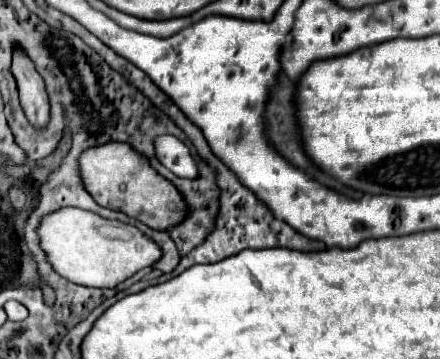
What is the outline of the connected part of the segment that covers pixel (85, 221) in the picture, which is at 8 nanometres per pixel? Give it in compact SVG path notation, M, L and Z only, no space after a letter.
M58 209L46 215L38 227L40 245L48 253L48 261L58 275L86 287L114 289L118 283L132 277L136 271L150 267L162 257L162 251L150 237L142 235L134 225L104 219L84 209Z

